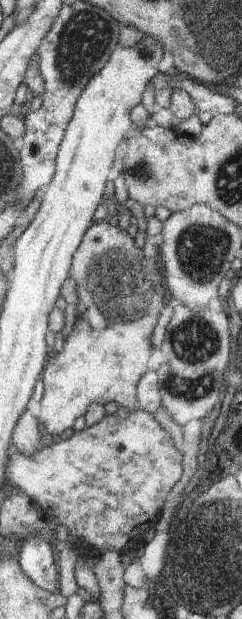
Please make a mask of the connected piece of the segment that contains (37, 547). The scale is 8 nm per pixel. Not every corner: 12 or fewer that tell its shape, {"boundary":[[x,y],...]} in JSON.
{"boundary":[[19,541],[19,566],[31,582],[58,592],[53,544]]}

